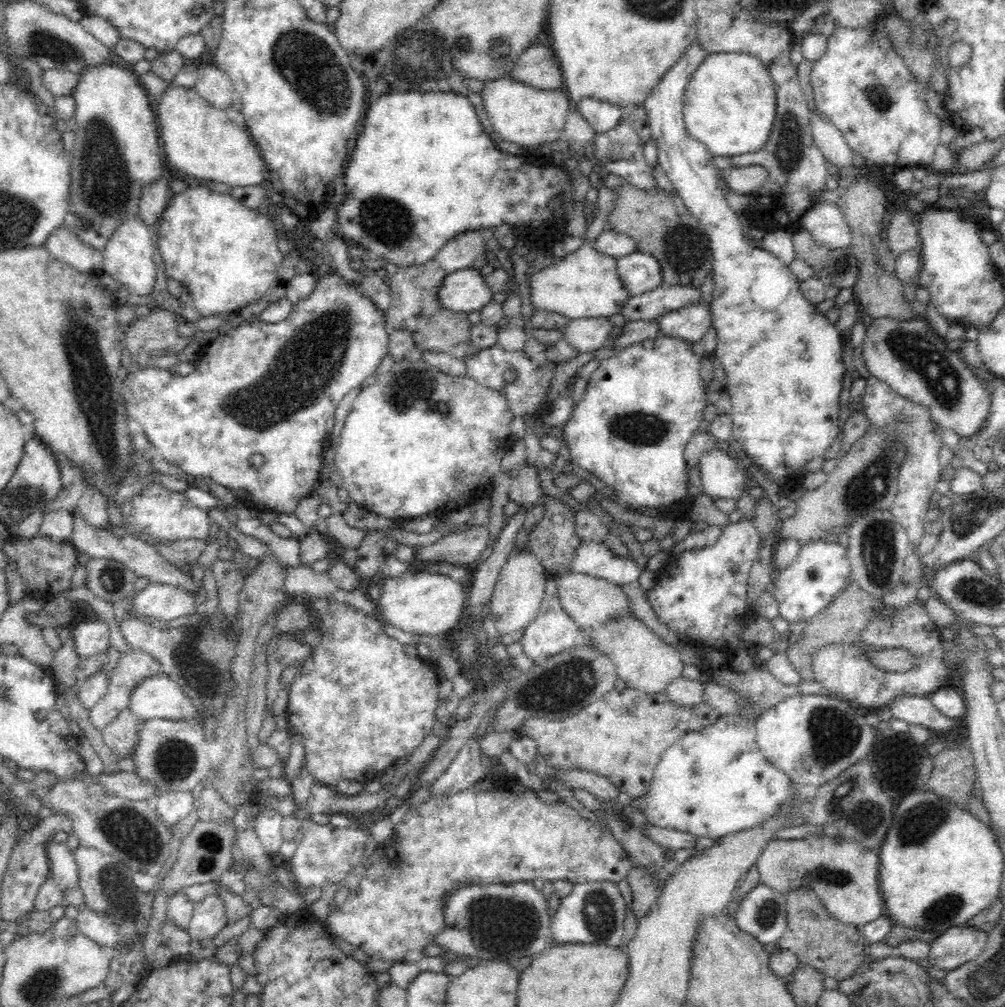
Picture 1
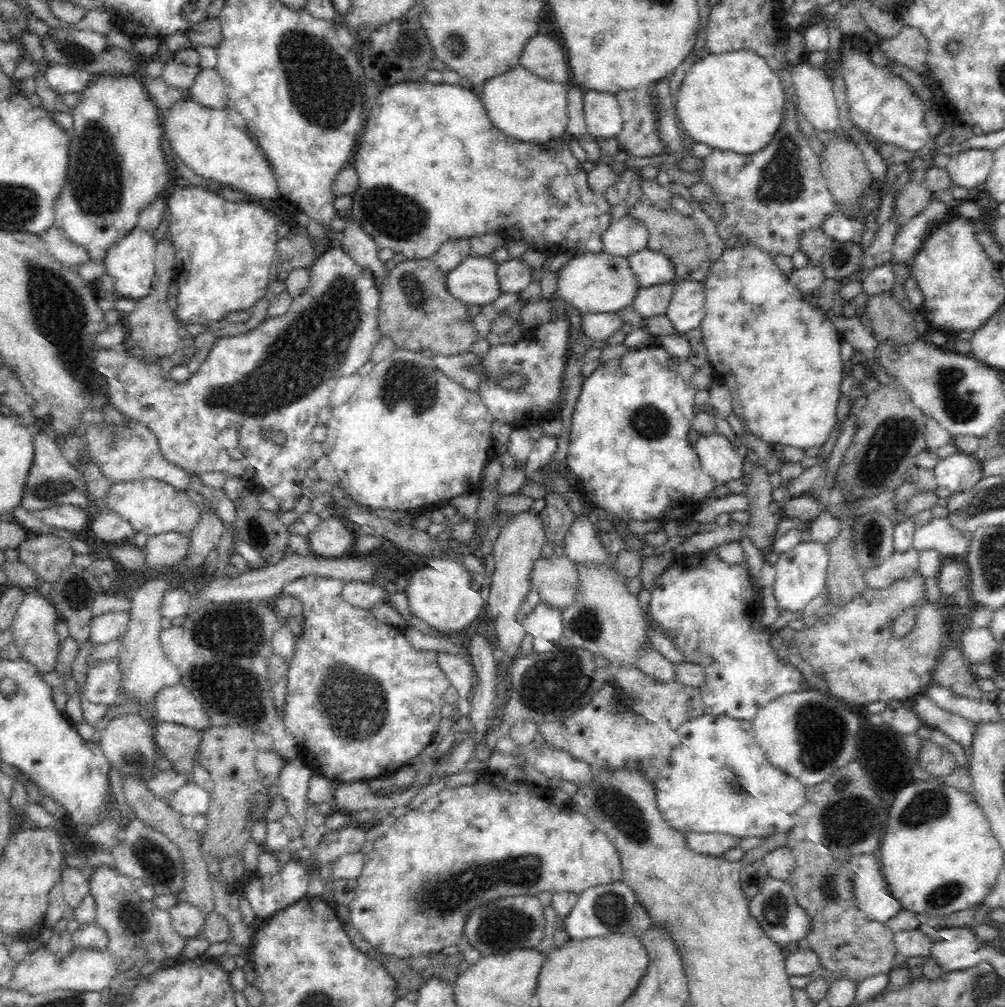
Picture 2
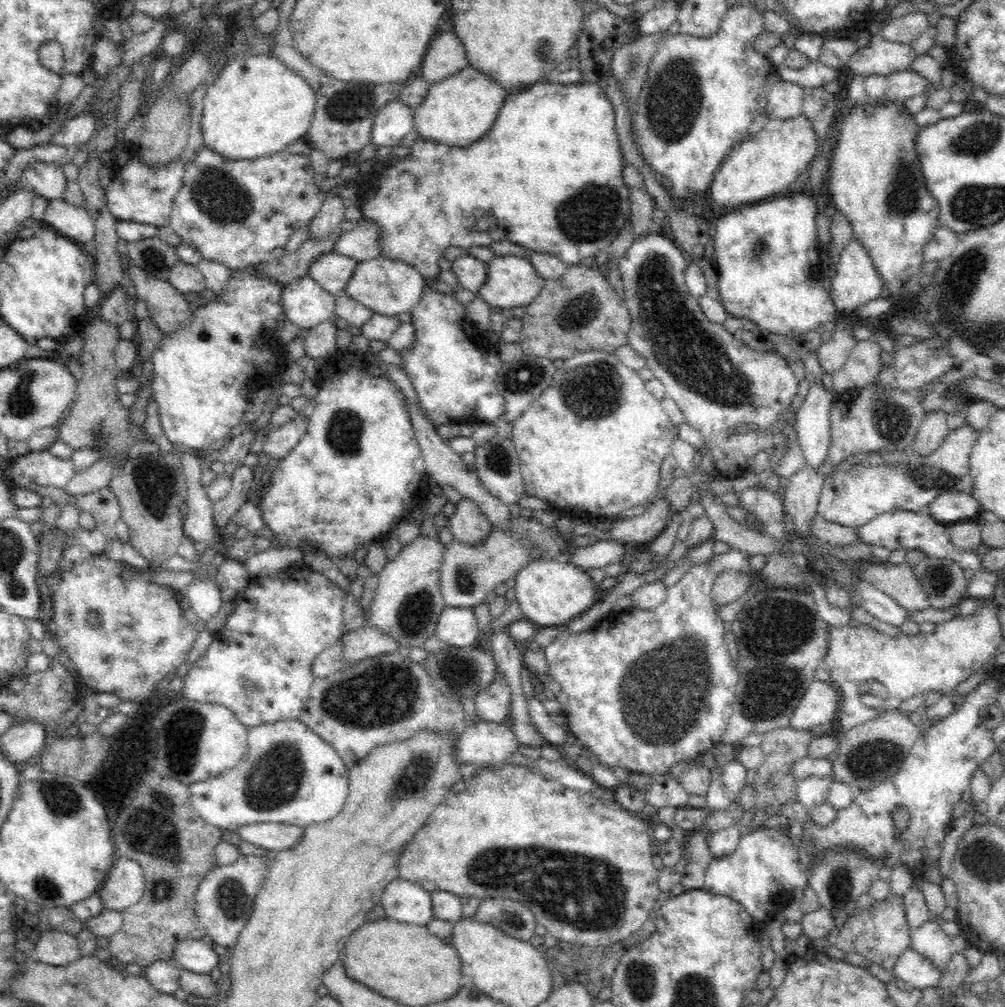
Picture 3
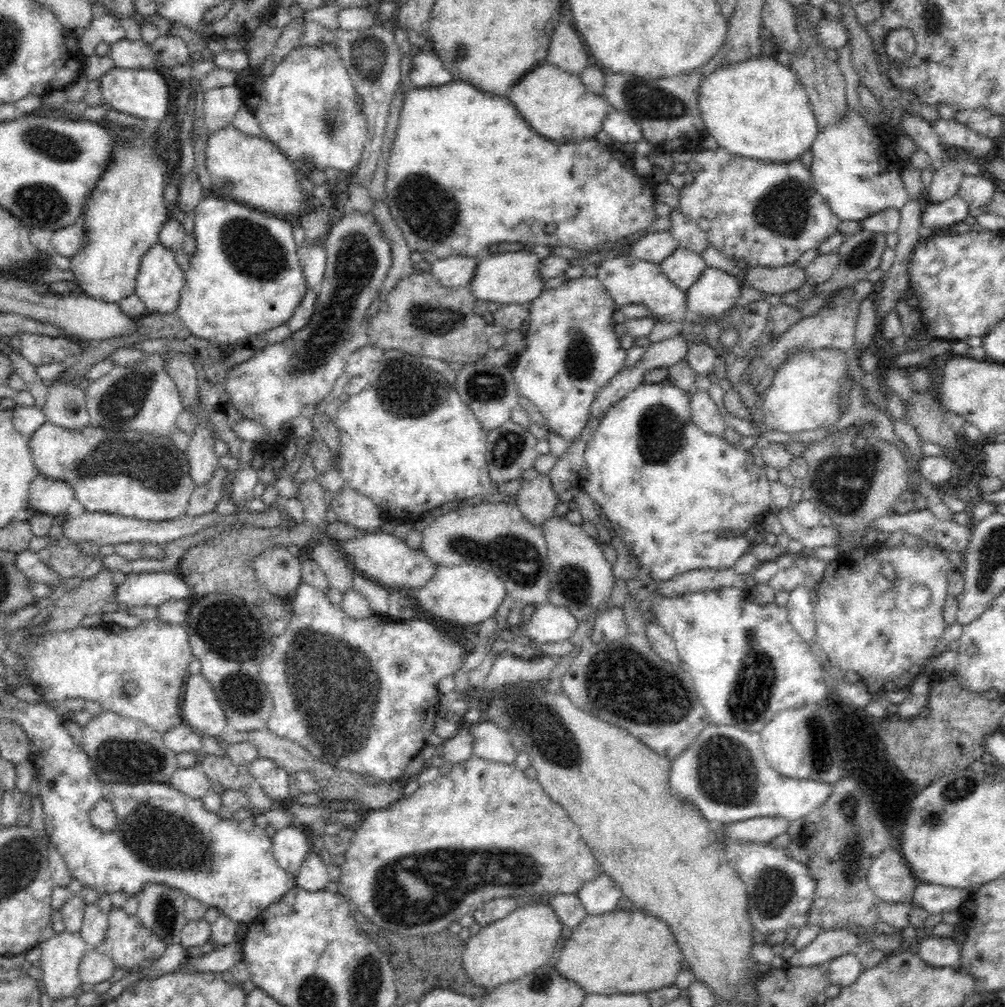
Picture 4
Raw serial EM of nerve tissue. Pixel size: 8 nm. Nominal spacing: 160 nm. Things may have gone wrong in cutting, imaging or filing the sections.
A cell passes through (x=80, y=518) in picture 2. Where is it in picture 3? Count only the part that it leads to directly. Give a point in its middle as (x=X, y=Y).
(x=950, y=507)

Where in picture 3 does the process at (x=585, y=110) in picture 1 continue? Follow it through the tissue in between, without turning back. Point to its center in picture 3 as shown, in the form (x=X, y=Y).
(x=395, y=120)

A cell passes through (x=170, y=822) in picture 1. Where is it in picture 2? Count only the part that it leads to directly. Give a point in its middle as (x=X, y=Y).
(x=191, y=800)

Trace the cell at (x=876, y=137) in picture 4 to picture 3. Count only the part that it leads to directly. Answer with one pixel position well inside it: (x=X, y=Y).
(x=138, y=194)

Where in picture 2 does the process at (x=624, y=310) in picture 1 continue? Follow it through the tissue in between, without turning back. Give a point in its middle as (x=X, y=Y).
(x=650, y=302)

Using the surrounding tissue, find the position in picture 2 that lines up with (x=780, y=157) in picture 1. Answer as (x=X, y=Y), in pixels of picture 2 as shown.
(x=774, y=153)

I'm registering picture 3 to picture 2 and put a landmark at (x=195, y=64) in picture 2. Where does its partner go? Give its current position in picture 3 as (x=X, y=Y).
(x=803, y=68)

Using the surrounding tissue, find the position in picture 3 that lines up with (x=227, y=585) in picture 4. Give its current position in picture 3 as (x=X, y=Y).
(x=777, y=585)

